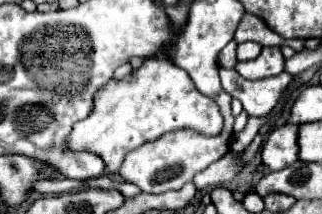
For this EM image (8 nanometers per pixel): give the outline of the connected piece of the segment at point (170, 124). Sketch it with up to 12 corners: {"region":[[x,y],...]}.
{"region":[[159,51],[109,79],[71,149],[107,173],[165,133],[217,137],[217,103]]}

